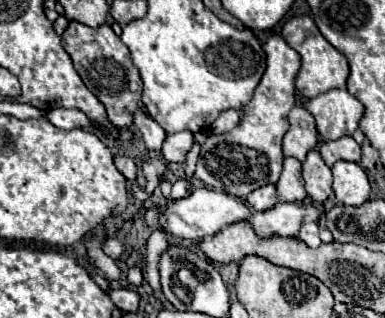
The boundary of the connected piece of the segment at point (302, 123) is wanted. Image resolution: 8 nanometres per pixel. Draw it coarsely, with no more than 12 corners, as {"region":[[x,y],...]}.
{"region":[[304,106],[290,110],[284,156],[304,162],[318,144],[316,122]]}

